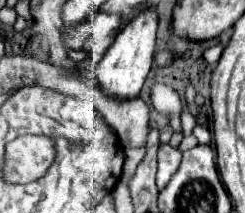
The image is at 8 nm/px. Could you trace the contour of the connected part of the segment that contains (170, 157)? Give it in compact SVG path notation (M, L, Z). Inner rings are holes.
M169 144L159 148L159 170L157 170L157 188L163 190L163 186L167 186L167 182L171 180L171 176L175 174L175 170L179 168L181 162L181 152L171 148Z

